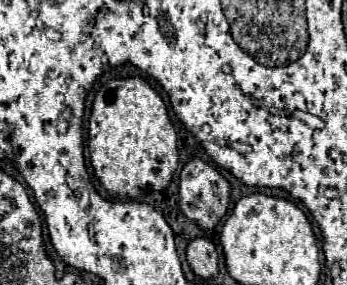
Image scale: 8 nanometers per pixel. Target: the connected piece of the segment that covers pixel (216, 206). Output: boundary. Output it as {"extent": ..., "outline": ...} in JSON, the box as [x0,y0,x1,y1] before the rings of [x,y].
{"extent":[179,158,231,230],"outline":[[[195,158],[183,166],[181,182],[179,182],[179,208],[201,230],[211,230],[219,224],[219,220],[227,214],[229,196],[231,196],[229,182],[219,174],[219,170],[215,170],[207,162]]]}

